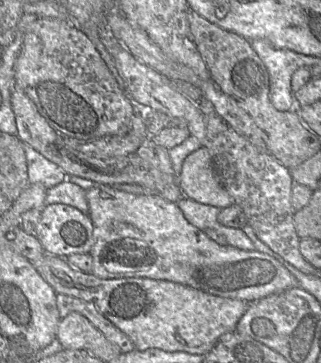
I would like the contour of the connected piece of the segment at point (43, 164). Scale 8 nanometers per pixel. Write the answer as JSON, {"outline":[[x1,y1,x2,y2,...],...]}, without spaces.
{"outline":[[22,142,22,146,26,154,30,184,41,184,50,189,66,180,67,175,57,164,45,158,27,143]]}

